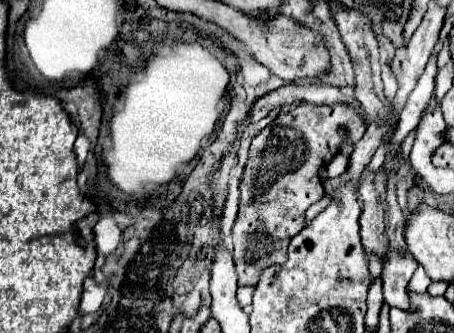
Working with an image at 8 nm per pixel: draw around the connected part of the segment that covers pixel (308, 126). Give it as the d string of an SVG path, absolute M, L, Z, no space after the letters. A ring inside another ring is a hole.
M300 103L290 107L288 113L280 113L278 119L268 125L260 135L254 137L250 147L250 157L246 163L246 171L240 183L240 211L234 225L234 263L238 271L238 285L256 285L260 279L260 273L270 265L282 265L286 263L288 255L288 243L298 231L304 227L302 215L306 209L320 201L324 195L324 187L320 181L320 167L326 167L334 155L338 155L342 143L348 139L350 143L358 143L366 131L364 121L358 117L358 113L348 105L310 105ZM338 129L346 129L348 135L342 135Z

